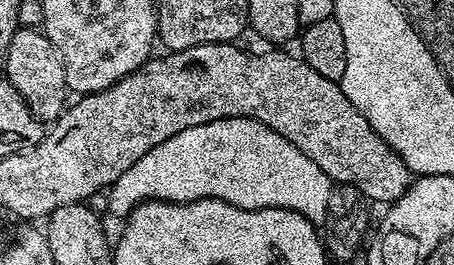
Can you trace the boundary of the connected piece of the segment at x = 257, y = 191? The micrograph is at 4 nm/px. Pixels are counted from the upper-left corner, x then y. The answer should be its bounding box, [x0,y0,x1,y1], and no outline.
[108,117,335,225]

